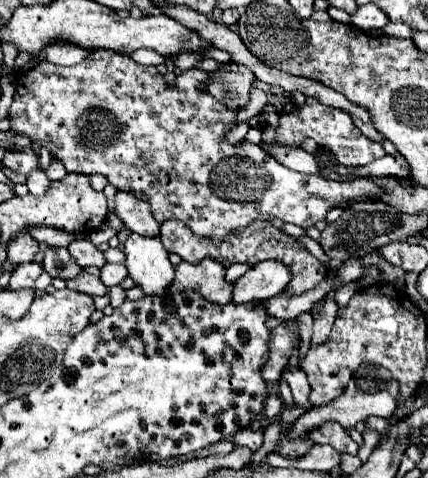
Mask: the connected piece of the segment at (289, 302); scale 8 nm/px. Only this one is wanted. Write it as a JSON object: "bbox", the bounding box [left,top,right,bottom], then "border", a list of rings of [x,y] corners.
{"bbox":[265,276,337,320],"border":[[[331,276],[325,278],[325,282],[321,282],[315,290],[309,290],[307,294],[301,296],[291,296],[291,294],[277,294],[269,300],[265,300],[265,308],[271,316],[279,318],[279,320],[289,320],[289,318],[297,318],[301,312],[309,312],[311,306],[315,302],[319,302],[321,298],[325,298],[325,294],[337,286],[337,280],[331,280]]]}

